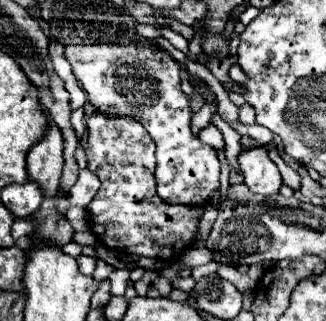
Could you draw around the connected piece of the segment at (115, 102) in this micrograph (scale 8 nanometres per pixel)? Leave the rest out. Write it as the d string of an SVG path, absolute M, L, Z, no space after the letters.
M131 40L127 44L81 44L81 46L65 46L65 60L71 64L75 78L81 82L83 90L89 96L93 108L105 116L131 116L145 126L157 144L157 192L169 204L205 204L213 192L219 190L219 160L217 152L203 144L191 130L193 110L189 106L189 98L181 90L181 64L167 52L153 46L149 40Z

